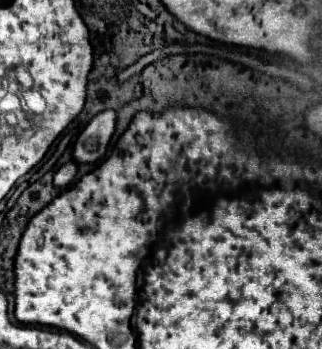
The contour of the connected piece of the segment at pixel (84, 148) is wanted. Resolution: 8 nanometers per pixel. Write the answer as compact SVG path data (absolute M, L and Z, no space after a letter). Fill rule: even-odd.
M104 110L94 116L86 128L78 134L72 146L72 162L76 164L92 164L100 160L108 148L108 142L114 134L116 126L116 112Z

